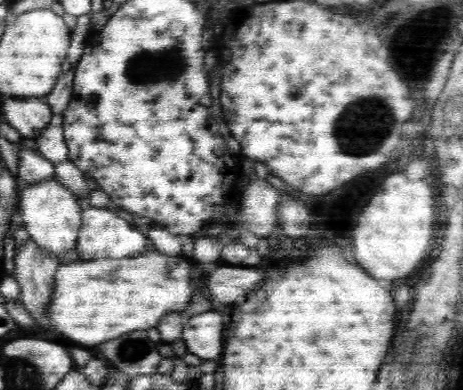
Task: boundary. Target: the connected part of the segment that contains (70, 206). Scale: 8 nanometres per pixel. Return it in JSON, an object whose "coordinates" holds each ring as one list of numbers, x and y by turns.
{"coordinates":[[54,175,53,178,34,184,20,183,19,210,22,212,23,225,30,235,29,239,41,249,57,257,75,249,83,209,76,196,65,185,57,182]]}

